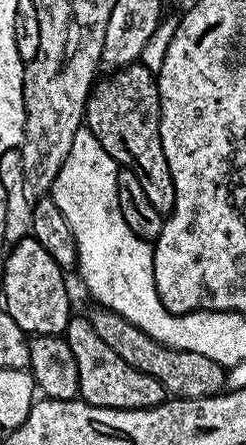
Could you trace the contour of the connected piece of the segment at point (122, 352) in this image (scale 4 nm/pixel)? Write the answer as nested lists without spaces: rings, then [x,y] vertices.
[[[94,308],[88,314],[92,328],[96,328],[96,336],[125,360],[132,364],[136,372],[144,372],[144,376],[152,376],[162,385],[163,391],[170,398],[212,398],[216,394],[223,393],[226,386],[227,371],[216,360],[208,360],[208,356],[200,356],[200,352],[184,352],[171,346],[160,344],[148,336],[148,332],[142,332],[124,316],[120,316],[111,310]]]

